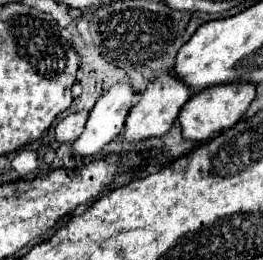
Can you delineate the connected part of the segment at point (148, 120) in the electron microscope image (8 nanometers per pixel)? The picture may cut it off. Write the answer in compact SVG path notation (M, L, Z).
M170 73L158 77L150 89L146 89L146 93L142 93L140 101L130 109L128 117L126 117L126 127L122 131L122 141L126 143L136 143L136 141L144 141L150 137L164 137L170 127L174 125L182 105L192 97L192 93L186 89L186 85L178 85L178 81L174 81L174 77L170 77Z

